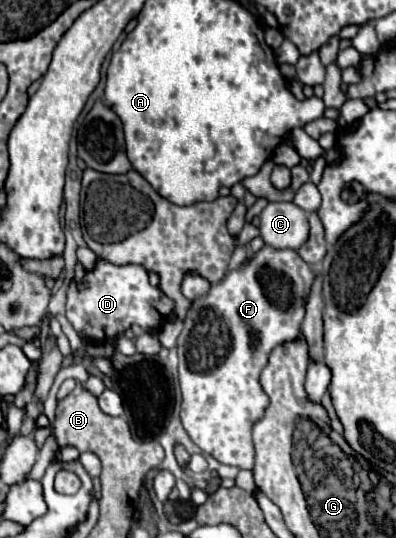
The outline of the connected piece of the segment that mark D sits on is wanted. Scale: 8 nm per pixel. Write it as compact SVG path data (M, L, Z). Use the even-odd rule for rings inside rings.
M98 260L92 272L86 272L84 284L70 284L66 318L74 324L82 340L86 342L112 342L114 336L124 334L130 326L138 324L146 332L158 332L160 326L172 316L174 304L162 296L160 288L150 286L148 272L134 264L114 266L106 260Z

